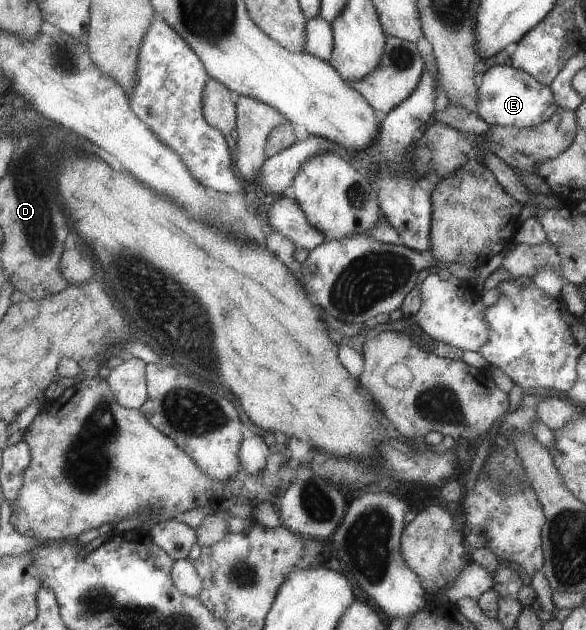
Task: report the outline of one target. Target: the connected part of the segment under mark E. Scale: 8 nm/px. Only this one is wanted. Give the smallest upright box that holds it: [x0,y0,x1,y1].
[475,63,558,127]

